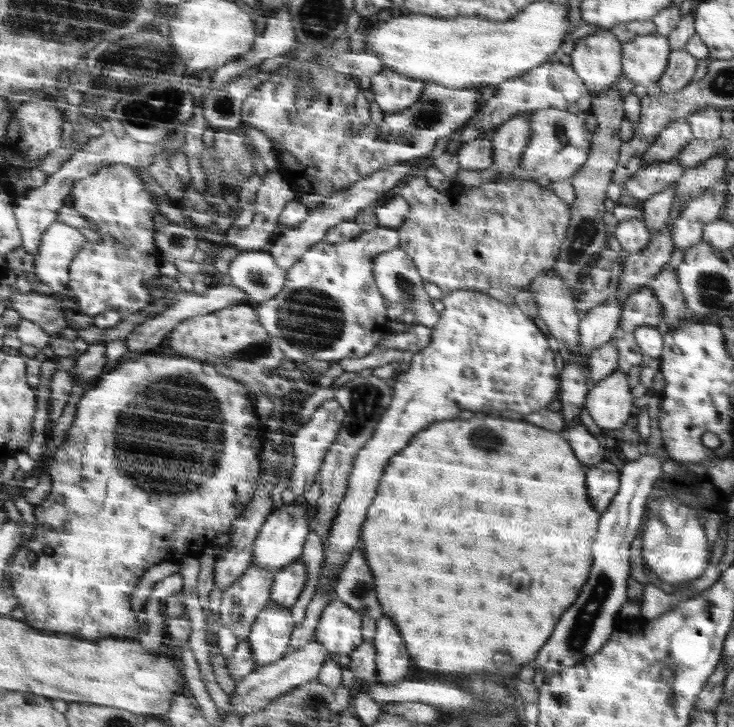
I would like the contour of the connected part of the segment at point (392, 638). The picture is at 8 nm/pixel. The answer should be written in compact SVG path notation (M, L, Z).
M380 618L380 628L375 630L373 645L376 651L375 676L373 681L382 684L400 682L409 676L410 658L404 648L404 640L400 638L394 622L390 618Z

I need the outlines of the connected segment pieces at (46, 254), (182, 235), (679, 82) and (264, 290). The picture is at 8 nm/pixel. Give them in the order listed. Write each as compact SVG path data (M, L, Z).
M60 220L43 237L45 241L41 253L36 256L34 274L42 286L48 286L48 291L57 295L69 287L73 260L87 239L79 228Z
M168 224L156 230L156 246L162 250L164 260L176 262L176 260L190 260L196 246L198 236L194 236L192 230L178 226L178 224Z
M686 49L672 50L667 72L660 78L656 90L674 94L692 81L698 59L693 58Z
M267 251L242 252L233 258L228 276L232 284L247 294L248 302L256 305L274 298L286 285L287 271L276 264Z

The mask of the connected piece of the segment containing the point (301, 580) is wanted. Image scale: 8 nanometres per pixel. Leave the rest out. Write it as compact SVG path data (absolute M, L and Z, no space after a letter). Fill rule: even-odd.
M299 558L291 565L284 566L276 572L270 602L279 603L282 607L292 608L308 579L306 571L304 563Z

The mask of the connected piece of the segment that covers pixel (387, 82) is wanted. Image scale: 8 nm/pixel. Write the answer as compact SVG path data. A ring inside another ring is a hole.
M386 70L370 80L374 102L384 113L398 113L410 108L420 100L426 88L424 81Z

